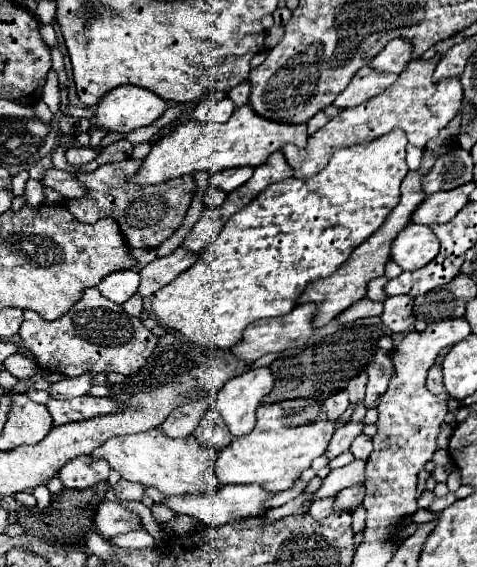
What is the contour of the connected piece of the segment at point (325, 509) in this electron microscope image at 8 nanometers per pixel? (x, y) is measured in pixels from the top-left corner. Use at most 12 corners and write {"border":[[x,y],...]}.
{"border":[[333,496],[313,502],[311,516],[327,518],[333,512]]}

